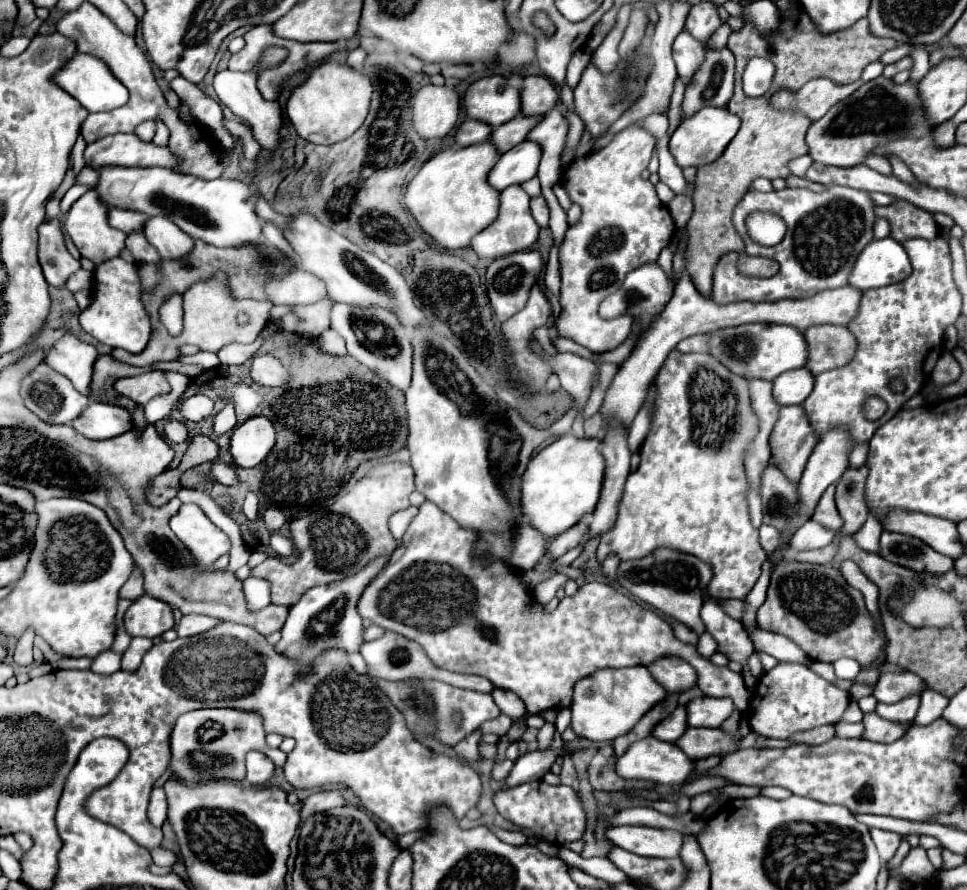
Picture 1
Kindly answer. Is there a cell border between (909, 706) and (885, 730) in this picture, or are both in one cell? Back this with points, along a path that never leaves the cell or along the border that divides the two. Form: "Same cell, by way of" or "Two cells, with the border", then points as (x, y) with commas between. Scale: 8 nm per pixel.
Two cells, with the border (875, 711), (878, 712), (878, 715), (880, 715), (880, 717), (895, 722), (907, 723), (913, 721)

